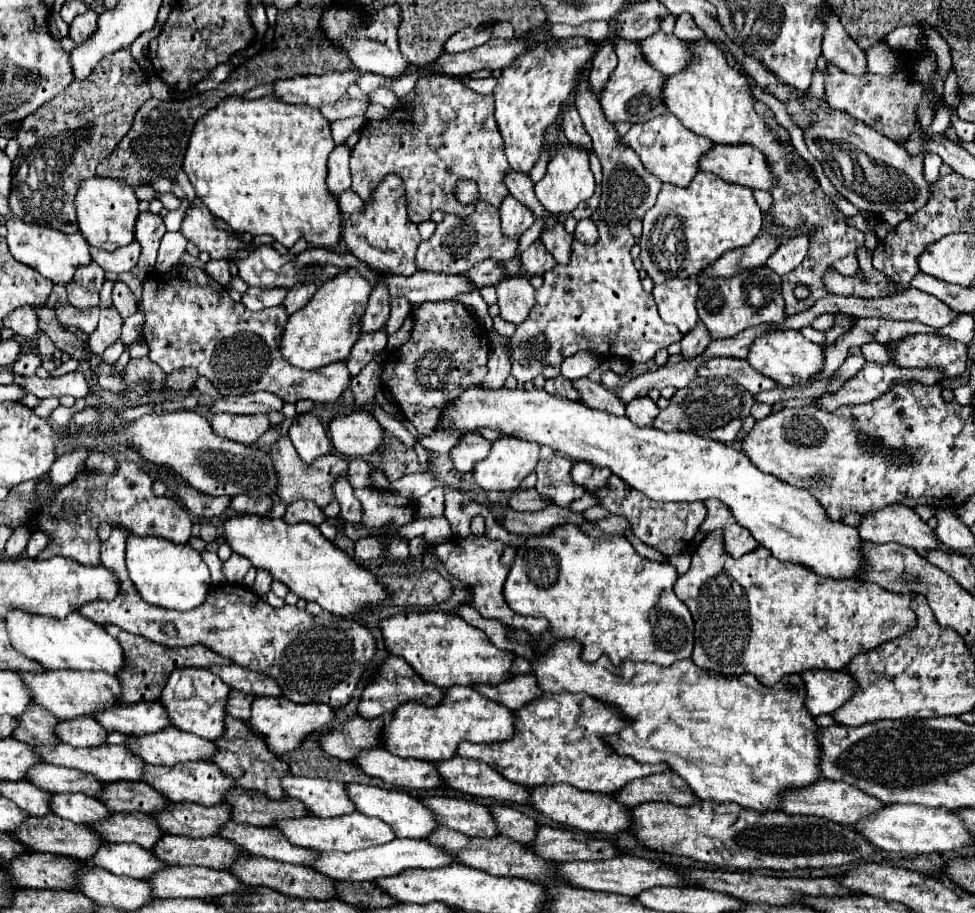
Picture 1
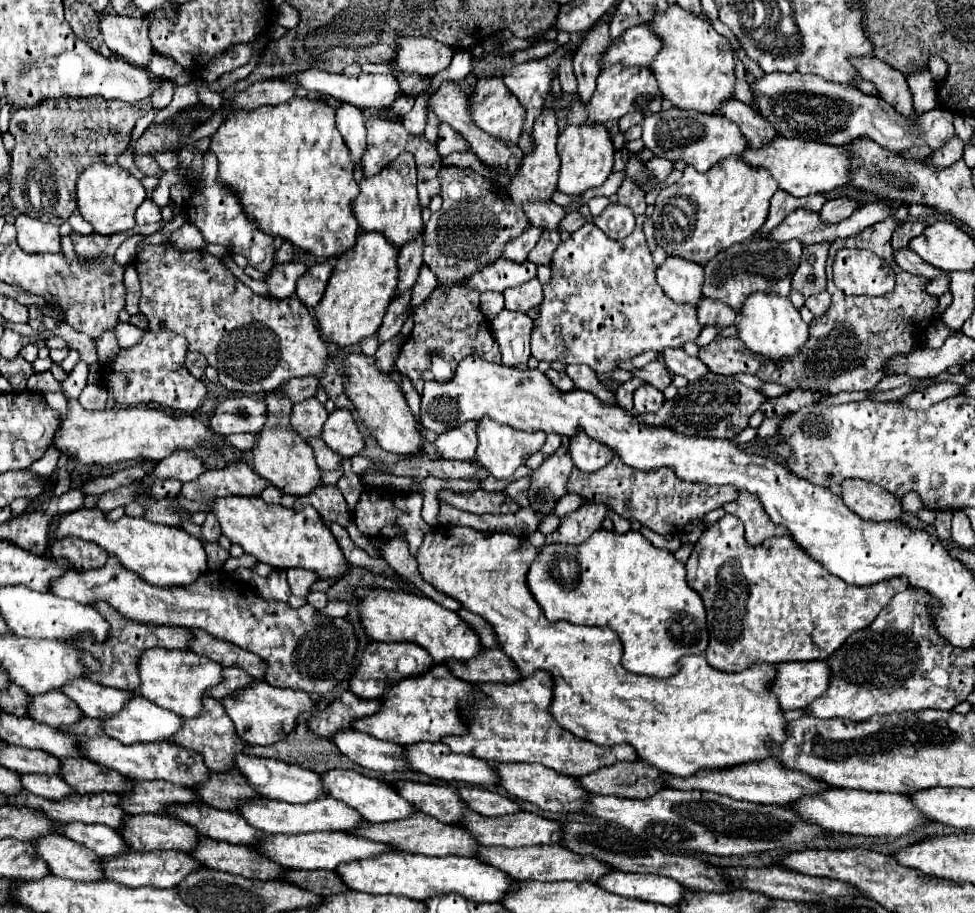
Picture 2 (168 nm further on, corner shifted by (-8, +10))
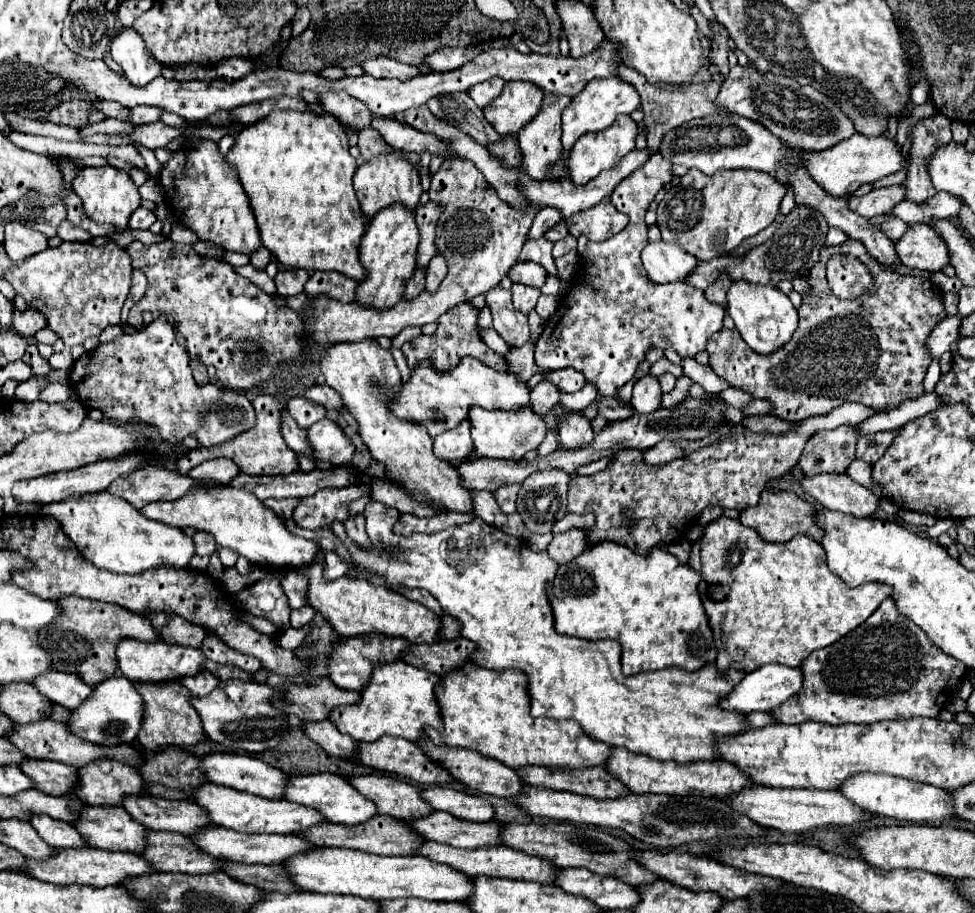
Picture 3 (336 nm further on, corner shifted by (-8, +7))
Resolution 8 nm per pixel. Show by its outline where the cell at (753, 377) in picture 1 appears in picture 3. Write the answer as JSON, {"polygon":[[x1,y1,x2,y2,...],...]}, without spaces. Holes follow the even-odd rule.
{"polygon":[[848,239,842,245,824,247,820,251,818,263,808,275,808,281,814,291,810,297,802,297,802,307,798,309,800,325,790,343,786,343,782,349,770,355,758,355,744,343,736,329,722,329,708,339,706,351,710,355,710,367,714,369,714,373,730,385,752,393,752,397,768,399,774,405,774,415,784,421,802,421,810,415,822,415,832,411,834,407,840,407,846,401,858,401,874,407,876,411,888,411,892,407,898,407,904,399,918,399,924,395,922,379,932,361,930,351,926,351,926,339,930,337,930,331,938,325,938,321,946,317,942,291,930,281,906,277,892,271,890,267,882,267,866,249,863,249,864,251,857,253,857,256,876,279,874,293,863,295,854,301,842,301,834,297,828,289,826,261,834,253,848,253,848,245,854,245,853,249,857,249,862,243,858,243,856,239]]}

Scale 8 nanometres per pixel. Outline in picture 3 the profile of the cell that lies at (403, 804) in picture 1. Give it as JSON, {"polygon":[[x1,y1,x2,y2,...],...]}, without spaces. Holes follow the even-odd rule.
{"polygon":[[316,773,316,775,304,775,304,777,290,777,290,783,284,793,286,801,294,801,306,807,314,807,320,811,328,821,342,823,342,825,360,825,366,819,372,819,378,815,378,807,370,803,370,799,362,797,362,793,348,783,348,779,334,775,334,773]]}

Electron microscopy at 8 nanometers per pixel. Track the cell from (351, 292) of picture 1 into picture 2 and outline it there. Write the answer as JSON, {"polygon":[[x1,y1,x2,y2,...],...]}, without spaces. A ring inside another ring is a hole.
{"polygon":[[360,232,354,250,348,250,342,258,338,258,324,298,314,308,320,332,326,342,348,346,358,344,360,340,378,332,386,308,396,294,398,252,400,248,390,244,382,234]]}

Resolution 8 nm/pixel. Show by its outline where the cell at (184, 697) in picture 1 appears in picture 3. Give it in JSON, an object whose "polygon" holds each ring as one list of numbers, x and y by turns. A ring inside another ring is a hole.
{"polygon":[[124,639,124,641,118,643,116,657,118,657,118,663,120,663,120,671,132,683,168,683,168,681,180,681,186,675,198,675,202,671,202,667,206,665,206,655,200,649,168,645,166,641,142,643,142,641,134,641,134,639]]}

